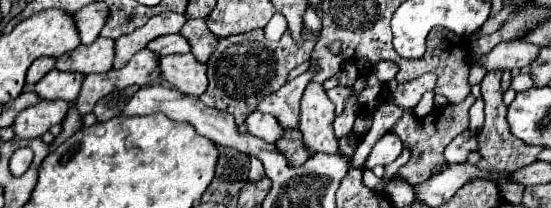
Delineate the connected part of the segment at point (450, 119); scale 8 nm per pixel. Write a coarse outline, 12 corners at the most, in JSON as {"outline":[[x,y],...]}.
{"outline":[[463,103],[417,119],[409,109],[389,129],[411,151],[399,177],[415,185],[447,165],[443,149],[469,129]]}

